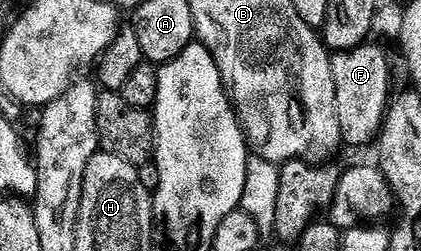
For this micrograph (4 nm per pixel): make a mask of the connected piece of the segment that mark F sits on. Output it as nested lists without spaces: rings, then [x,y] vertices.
[[[366,41],[350,51],[336,52],[331,58],[331,77],[335,81],[335,117],[339,121],[342,144],[346,148],[365,147],[369,142],[372,144],[380,136],[385,125],[385,116],[391,102],[389,59],[385,56],[384,49],[376,47],[373,41]]]

